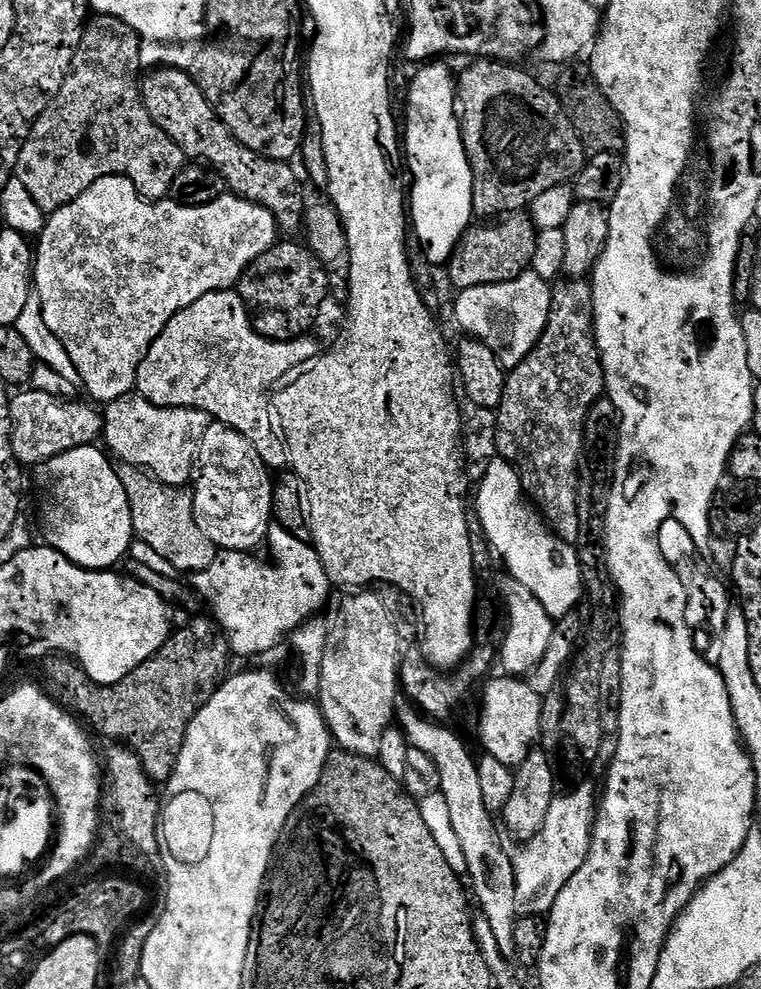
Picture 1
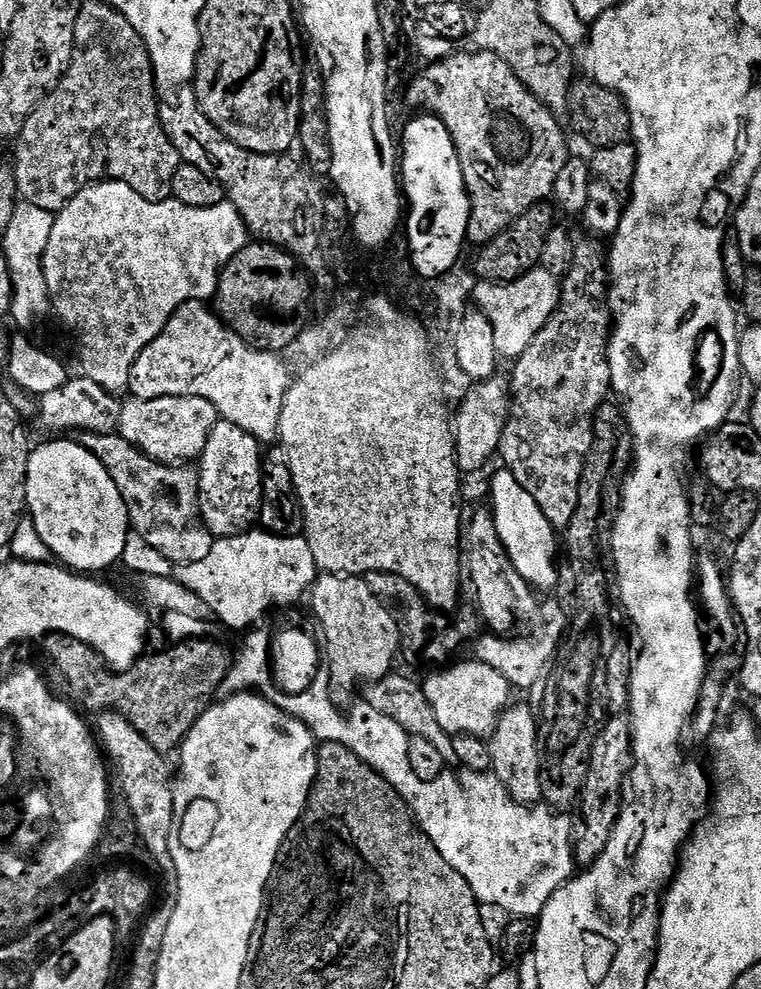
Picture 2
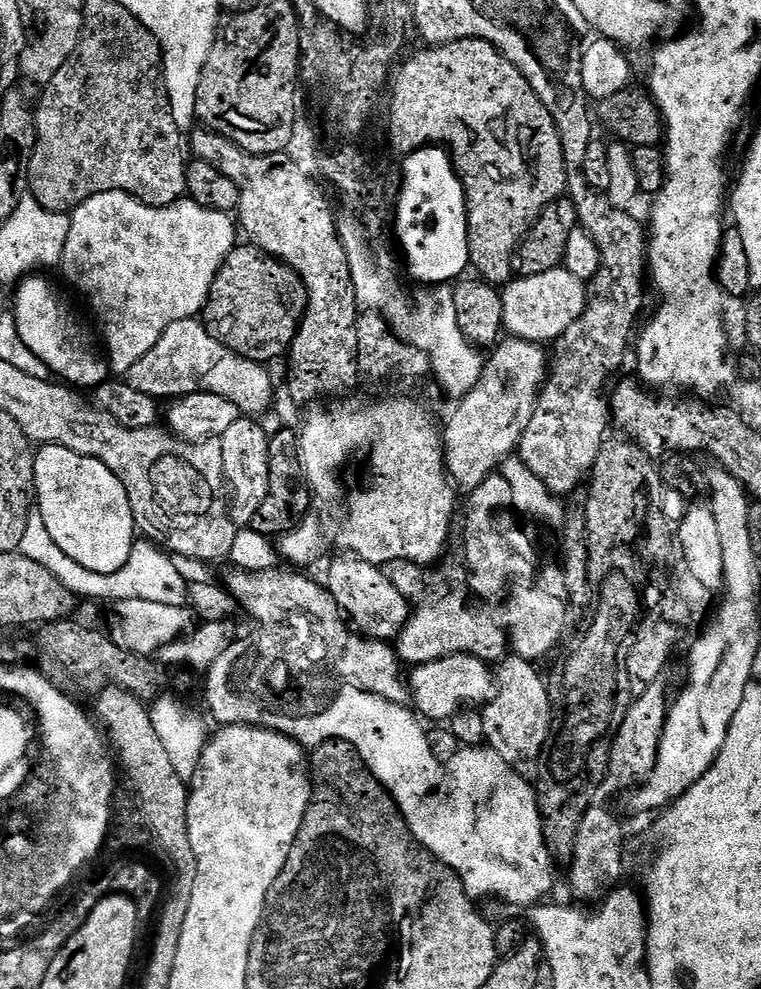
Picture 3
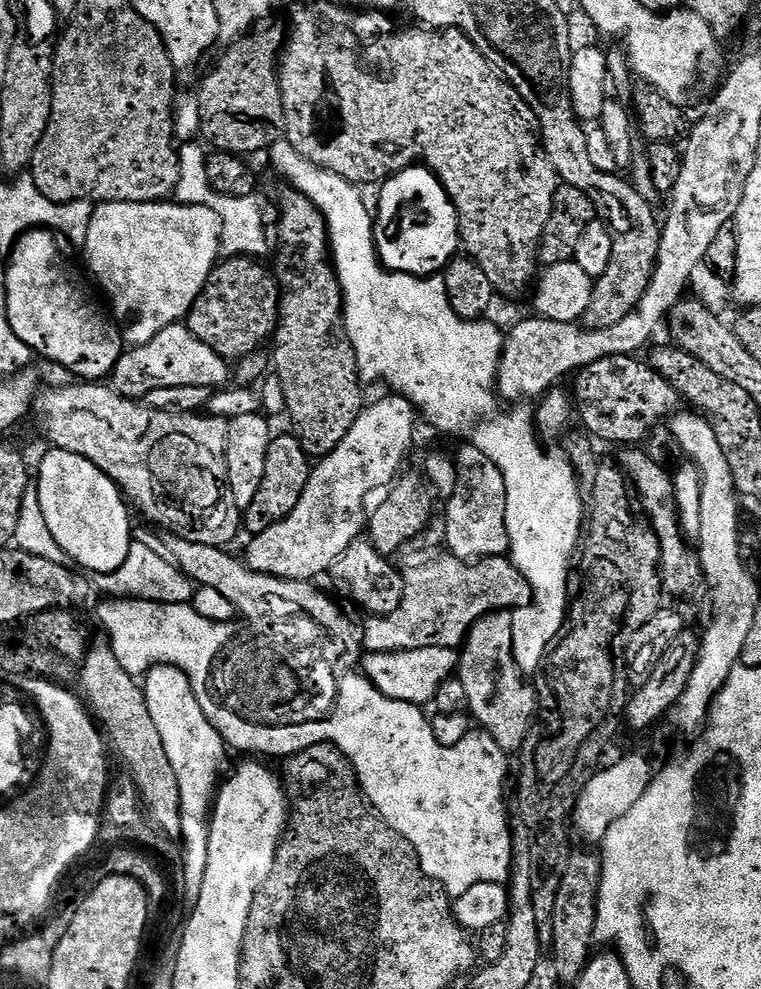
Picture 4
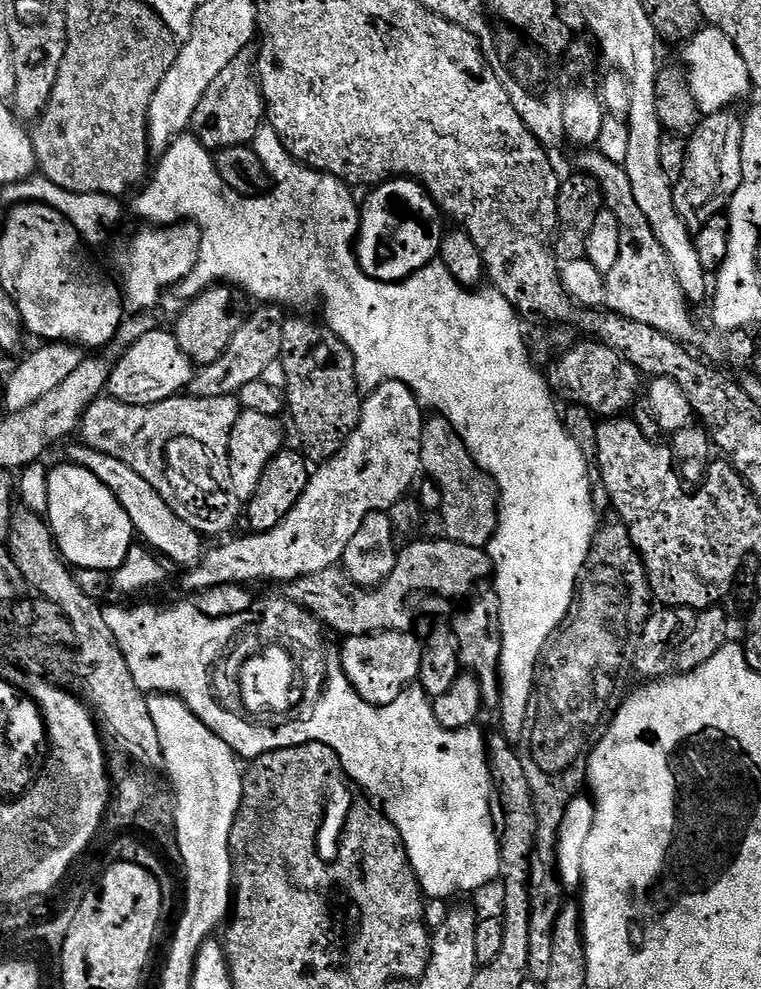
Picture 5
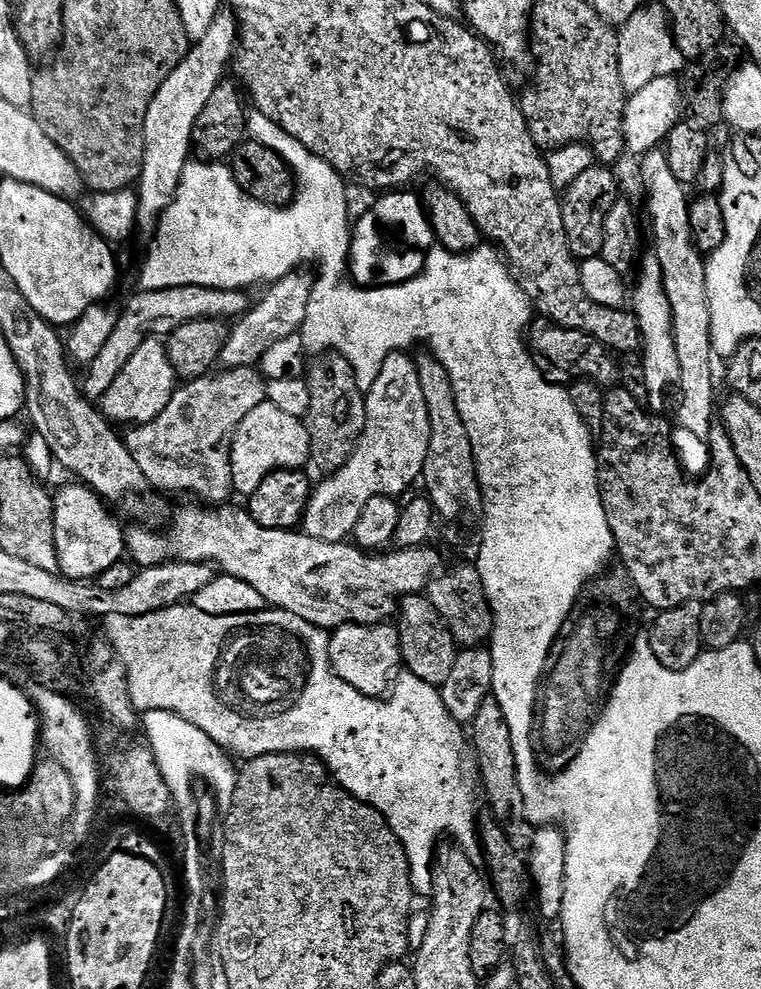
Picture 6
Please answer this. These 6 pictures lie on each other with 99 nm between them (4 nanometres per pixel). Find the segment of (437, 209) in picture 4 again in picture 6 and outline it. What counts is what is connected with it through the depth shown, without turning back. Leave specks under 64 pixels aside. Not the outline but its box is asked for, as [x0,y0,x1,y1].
[350,190,434,286]

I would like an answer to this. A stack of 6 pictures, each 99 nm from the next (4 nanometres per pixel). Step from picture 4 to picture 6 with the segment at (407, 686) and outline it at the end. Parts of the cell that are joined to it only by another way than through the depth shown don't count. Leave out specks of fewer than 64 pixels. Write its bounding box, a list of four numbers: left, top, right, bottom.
[328,624,402,699]

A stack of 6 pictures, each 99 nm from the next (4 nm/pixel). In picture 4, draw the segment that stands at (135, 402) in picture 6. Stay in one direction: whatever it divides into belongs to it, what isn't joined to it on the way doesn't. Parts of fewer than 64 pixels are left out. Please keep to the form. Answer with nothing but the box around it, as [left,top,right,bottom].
[110,323,229,398]

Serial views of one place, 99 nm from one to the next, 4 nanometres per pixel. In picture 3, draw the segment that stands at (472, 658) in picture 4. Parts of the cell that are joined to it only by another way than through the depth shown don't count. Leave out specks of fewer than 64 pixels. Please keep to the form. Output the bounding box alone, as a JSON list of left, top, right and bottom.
[482,654,554,778]

